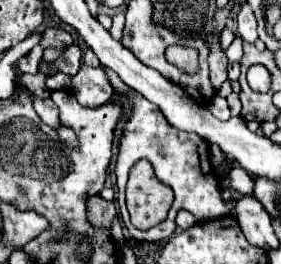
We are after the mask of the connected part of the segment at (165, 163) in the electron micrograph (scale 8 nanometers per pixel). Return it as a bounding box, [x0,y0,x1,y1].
[107,70,227,242]

